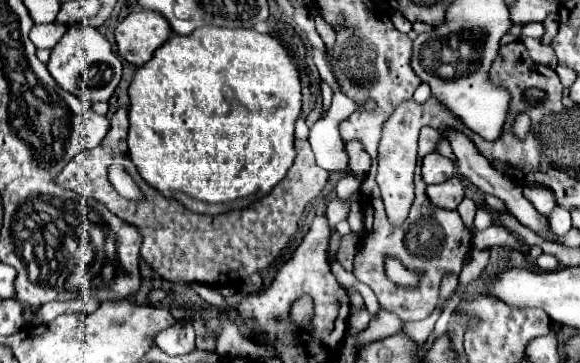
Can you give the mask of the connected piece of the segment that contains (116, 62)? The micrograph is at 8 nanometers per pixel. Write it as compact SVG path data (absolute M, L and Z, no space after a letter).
M91 26L69 28L59 44L51 50L47 68L63 90L87 102L107 102L121 80L121 58L113 52L111 44Z

